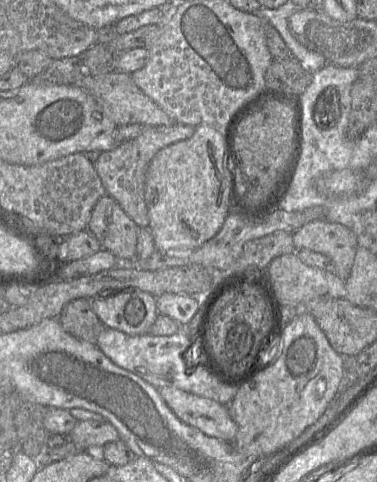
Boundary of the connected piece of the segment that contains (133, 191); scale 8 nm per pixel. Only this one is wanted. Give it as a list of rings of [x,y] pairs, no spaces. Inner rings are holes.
[[[183,124],[146,128],[137,138],[126,141],[113,150],[101,152],[95,161],[94,167],[106,194],[113,197],[140,228],[149,227],[144,193],[146,172],[151,160],[163,148],[191,138],[195,131],[195,127]]]

